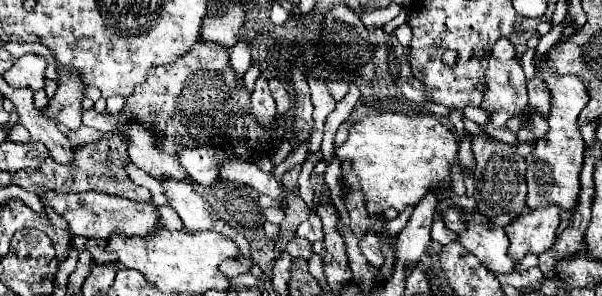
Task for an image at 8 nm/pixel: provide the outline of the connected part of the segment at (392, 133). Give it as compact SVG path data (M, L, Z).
M383 113L375 117L365 117L351 125L349 137L343 145L335 149L335 155L343 169L343 181L347 187L359 187L363 199L367 199L367 211L381 213L387 207L403 211L409 205L417 205L429 189L439 189L451 181L449 167L459 163L457 159L457 139L439 119L431 115L403 115L403 113Z

